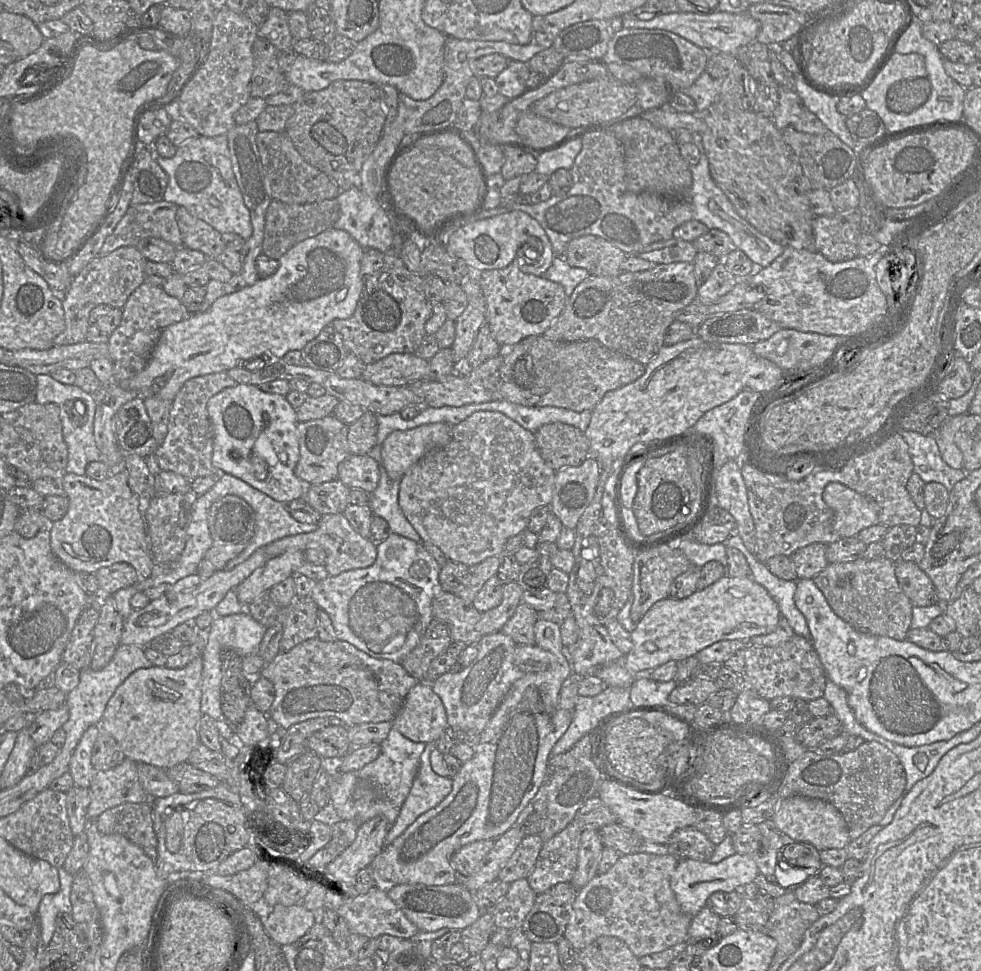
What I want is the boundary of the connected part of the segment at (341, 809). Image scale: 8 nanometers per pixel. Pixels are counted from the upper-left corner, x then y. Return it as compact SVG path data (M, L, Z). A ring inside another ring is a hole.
M391 727L388 736L380 743L379 756L363 768L339 772L333 769L334 763L326 763L326 767L330 766L329 803L319 810L315 819L332 826L343 820L363 823L376 816L384 816L392 825L409 795L425 746L425 743L414 742ZM359 781L365 781L370 785L366 785L365 788L356 786Z

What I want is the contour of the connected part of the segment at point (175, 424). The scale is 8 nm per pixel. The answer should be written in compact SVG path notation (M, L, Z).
M226 372L197 376L184 383L171 403L165 439L153 453L162 471L177 473L189 481L206 476L218 478L224 474L217 472L212 465L213 427L207 402L223 389L235 385L236 382Z

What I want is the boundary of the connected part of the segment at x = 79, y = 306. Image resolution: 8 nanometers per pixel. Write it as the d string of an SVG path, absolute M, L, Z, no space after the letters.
M134 246L120 247L105 256L98 256L90 261L72 279L70 288L62 301L65 329L54 339L53 346L72 345L85 341L90 325L89 314L96 306L106 304L122 309L129 296L144 282L146 262L146 258Z

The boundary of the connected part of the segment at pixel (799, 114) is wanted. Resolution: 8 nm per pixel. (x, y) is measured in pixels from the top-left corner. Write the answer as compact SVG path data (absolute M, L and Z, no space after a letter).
M780 87L778 106L771 119L780 131L786 127L815 135L829 131L817 116L807 109L796 91L780 89Z

